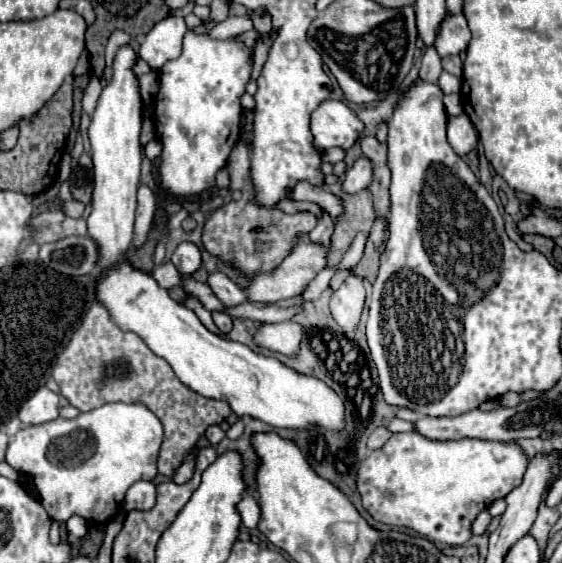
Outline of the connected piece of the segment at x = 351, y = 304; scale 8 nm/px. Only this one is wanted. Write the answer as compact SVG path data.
M349 275L343 285L333 291L331 297L331 313L335 321L345 331L355 331L359 325L359 317L365 305L365 287L363 281L355 275Z

